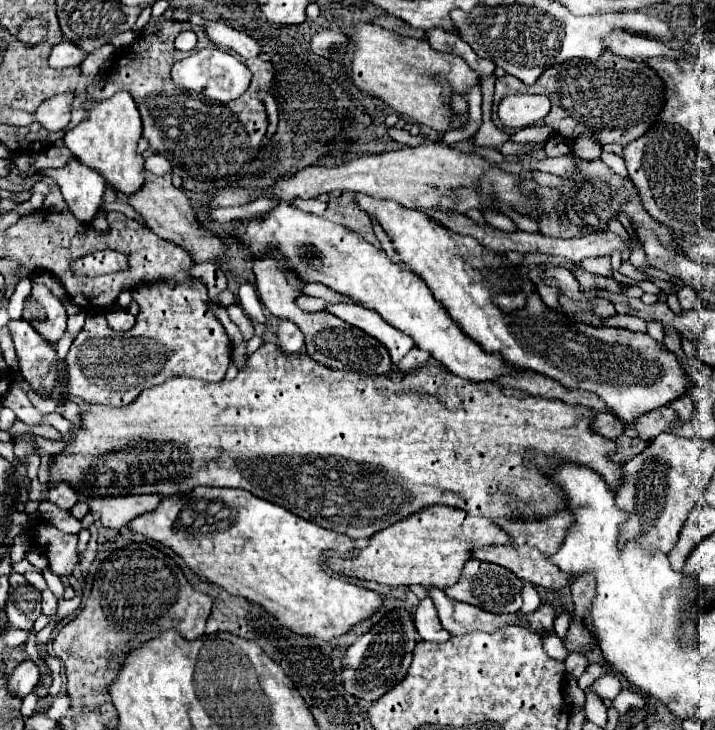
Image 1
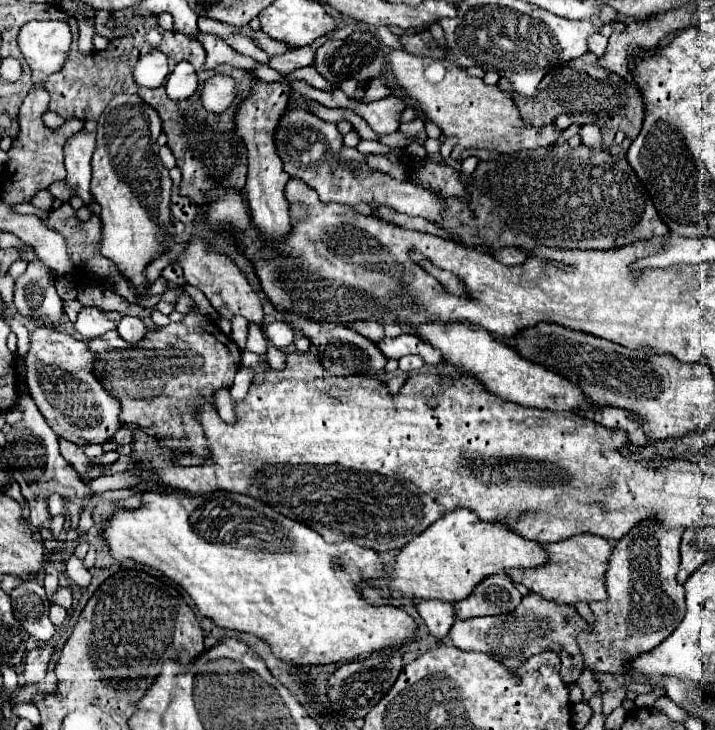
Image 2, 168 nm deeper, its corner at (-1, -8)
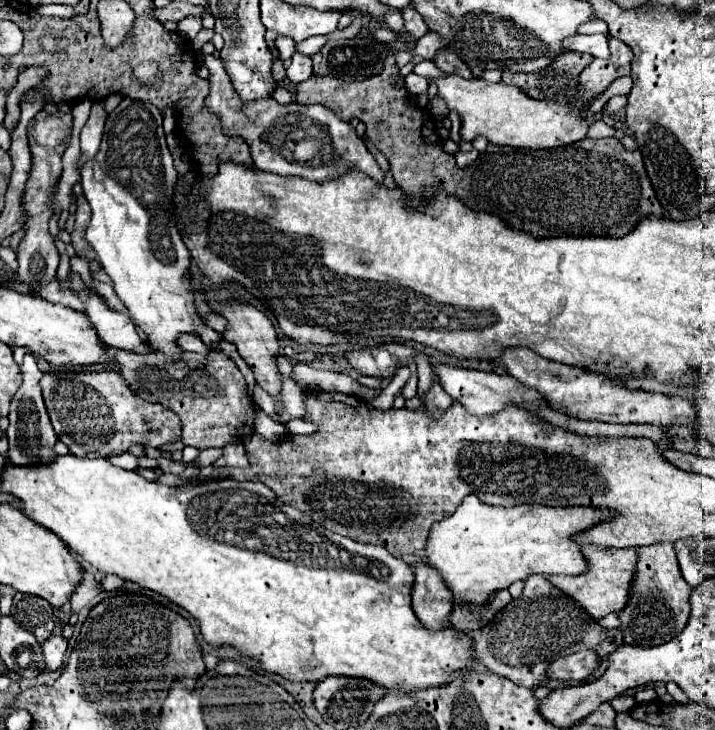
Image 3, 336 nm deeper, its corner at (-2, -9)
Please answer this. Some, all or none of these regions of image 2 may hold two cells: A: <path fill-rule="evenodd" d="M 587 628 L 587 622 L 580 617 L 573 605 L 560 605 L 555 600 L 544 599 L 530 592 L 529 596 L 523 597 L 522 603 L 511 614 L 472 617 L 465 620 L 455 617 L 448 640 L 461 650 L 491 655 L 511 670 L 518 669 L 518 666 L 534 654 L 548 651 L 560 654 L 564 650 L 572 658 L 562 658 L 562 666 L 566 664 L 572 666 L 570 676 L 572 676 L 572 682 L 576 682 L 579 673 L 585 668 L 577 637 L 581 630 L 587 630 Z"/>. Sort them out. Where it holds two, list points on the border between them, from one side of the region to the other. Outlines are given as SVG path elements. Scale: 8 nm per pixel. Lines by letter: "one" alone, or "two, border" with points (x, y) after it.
A: one

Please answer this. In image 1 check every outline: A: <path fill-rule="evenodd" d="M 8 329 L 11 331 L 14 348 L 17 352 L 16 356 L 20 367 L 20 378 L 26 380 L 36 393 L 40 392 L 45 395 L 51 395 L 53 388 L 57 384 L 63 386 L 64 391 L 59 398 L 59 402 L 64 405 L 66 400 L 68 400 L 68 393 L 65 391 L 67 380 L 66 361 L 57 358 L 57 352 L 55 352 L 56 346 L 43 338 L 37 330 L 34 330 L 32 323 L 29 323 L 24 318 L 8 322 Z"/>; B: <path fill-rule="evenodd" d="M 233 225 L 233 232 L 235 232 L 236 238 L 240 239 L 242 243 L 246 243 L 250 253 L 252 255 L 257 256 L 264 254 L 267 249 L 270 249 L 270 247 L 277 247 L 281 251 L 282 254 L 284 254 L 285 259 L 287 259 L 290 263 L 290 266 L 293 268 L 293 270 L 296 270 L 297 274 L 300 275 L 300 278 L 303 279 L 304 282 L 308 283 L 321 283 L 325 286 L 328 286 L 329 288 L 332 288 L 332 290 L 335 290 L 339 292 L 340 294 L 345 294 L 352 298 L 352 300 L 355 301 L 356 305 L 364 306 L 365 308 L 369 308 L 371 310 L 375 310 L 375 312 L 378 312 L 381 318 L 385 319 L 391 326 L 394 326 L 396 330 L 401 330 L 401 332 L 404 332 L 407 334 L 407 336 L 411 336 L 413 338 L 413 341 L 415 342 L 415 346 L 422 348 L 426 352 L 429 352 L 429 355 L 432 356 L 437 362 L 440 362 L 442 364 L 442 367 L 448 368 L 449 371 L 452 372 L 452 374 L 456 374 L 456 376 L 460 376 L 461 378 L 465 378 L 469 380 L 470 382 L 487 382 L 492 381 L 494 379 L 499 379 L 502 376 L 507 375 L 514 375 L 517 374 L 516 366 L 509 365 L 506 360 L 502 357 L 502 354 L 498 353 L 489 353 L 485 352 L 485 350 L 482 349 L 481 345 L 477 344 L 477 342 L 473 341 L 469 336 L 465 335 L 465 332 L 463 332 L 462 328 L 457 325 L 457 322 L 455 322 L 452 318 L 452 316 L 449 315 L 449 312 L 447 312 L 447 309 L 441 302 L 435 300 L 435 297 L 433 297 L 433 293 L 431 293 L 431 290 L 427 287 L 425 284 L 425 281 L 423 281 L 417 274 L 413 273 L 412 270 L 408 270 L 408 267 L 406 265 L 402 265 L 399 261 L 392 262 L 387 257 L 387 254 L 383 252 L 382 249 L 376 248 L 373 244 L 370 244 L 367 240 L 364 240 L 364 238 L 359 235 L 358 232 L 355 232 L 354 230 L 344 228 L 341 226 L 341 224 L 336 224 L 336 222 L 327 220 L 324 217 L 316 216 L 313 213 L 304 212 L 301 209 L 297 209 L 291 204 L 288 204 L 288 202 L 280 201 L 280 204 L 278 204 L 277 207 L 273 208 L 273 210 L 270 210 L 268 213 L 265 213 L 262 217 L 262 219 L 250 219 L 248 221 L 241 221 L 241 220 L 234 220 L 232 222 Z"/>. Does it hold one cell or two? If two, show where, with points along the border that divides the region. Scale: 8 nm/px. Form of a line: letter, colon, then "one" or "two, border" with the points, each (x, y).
A: one
B: one

